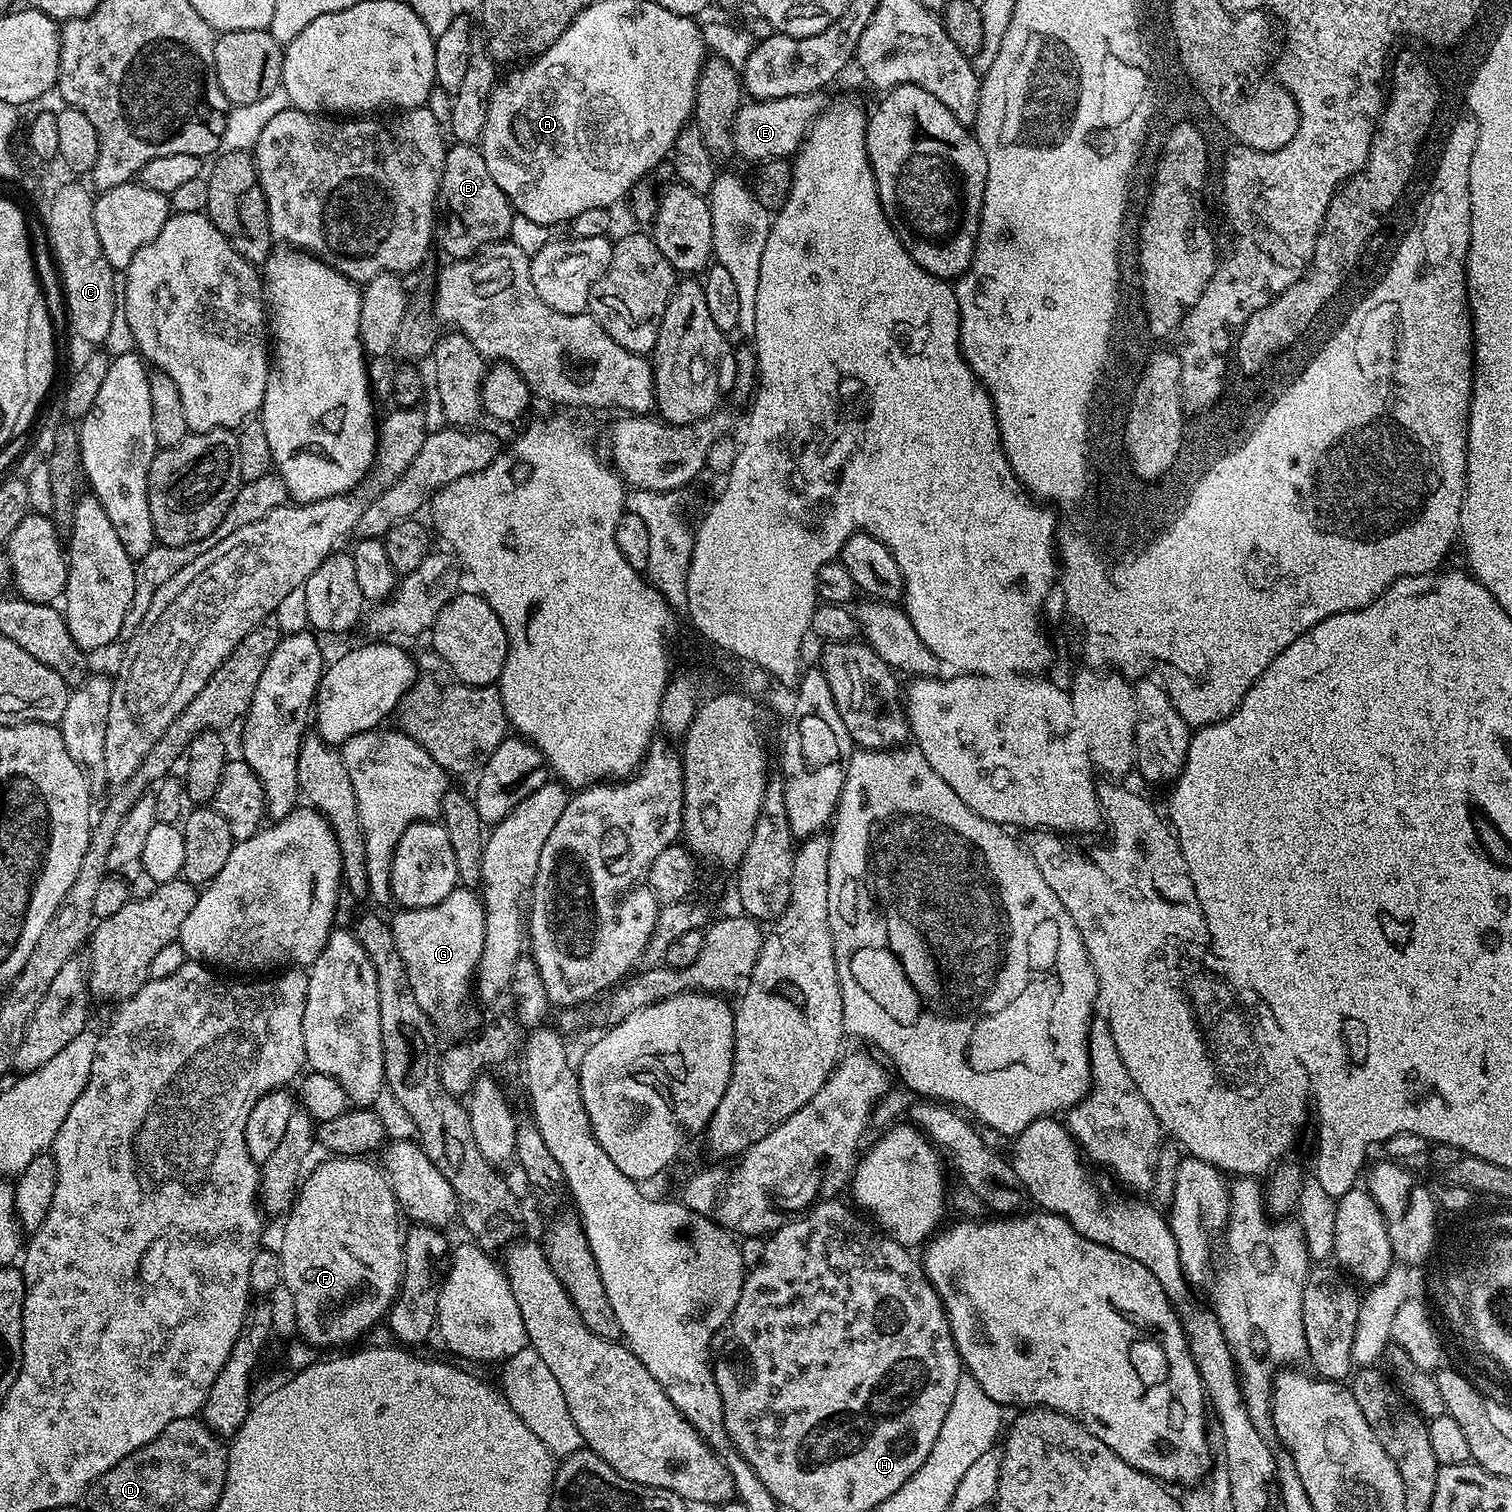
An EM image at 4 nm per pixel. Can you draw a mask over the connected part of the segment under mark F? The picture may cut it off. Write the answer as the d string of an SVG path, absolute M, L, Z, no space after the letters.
M337 1155L318 1165L312 1173L309 1171L299 1185L292 1211L285 1219L288 1221L284 1224L284 1233L280 1236L278 1255L280 1267L284 1269L282 1284L292 1291L292 1300L296 1303L296 1328L309 1345L320 1350L335 1344L352 1344L379 1320L381 1323L395 1304L404 1279L402 1209L396 1203L396 1191L387 1175L366 1159Z

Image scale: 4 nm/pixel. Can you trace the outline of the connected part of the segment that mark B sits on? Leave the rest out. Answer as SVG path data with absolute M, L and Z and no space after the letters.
M453 143L448 148L440 179L438 223L434 228L438 248L440 244L441 250L452 260L467 260L483 252L489 244L507 241L513 215L512 204L508 196L502 194L498 182L494 182L483 151L475 144Z

